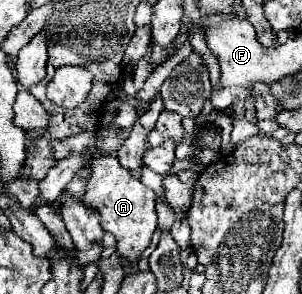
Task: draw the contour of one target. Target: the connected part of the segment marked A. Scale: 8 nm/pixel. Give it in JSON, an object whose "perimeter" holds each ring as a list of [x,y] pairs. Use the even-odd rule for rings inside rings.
{"perimeter":[[[106,154],[90,162],[90,180],[84,194],[84,202],[98,210],[102,230],[114,234],[116,252],[128,262],[138,262],[140,254],[148,248],[156,230],[156,194],[140,180],[134,180],[130,172],[120,166],[114,154]]]}

